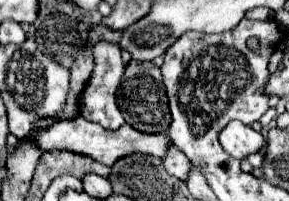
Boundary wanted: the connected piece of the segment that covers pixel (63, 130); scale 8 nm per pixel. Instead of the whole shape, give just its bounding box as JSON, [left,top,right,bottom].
[22,115,168,165]

